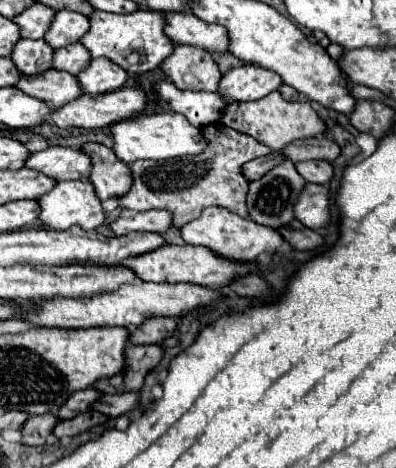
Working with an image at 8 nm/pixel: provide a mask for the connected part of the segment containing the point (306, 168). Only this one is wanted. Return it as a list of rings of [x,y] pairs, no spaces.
[[[301,161],[295,163],[295,169],[303,179],[307,179],[307,183],[327,183],[333,177],[329,161]]]

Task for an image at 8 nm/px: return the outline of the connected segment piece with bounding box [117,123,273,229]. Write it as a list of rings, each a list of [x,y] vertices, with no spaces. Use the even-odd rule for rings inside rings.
[[[221,123],[207,125],[201,129],[207,147],[199,155],[187,155],[179,159],[167,159],[167,161],[137,161],[131,163],[131,175],[133,185],[131,189],[117,199],[119,207],[135,209],[135,211],[147,211],[147,209],[165,209],[173,215],[173,227],[181,229],[191,219],[197,219],[203,209],[207,207],[223,207],[227,211],[233,211],[235,215],[247,217],[247,179],[241,173],[241,167],[255,159],[273,153],[273,149],[261,145],[249,135],[243,135],[235,129],[223,127]]]

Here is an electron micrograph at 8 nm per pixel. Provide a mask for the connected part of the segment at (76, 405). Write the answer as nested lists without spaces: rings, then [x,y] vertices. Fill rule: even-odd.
[[[95,389],[75,391],[75,393],[61,405],[61,409],[57,411],[57,417],[59,417],[59,419],[73,419],[73,417],[77,417],[79,413],[89,411],[89,405],[95,403],[99,397],[101,397],[101,393],[95,391]]]

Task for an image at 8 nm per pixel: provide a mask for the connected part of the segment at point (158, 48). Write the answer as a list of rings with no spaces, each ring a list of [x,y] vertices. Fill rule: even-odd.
[[[139,9],[127,15],[93,11],[89,15],[89,31],[79,43],[91,53],[91,57],[105,57],[123,67],[127,73],[145,73],[159,67],[161,59],[173,51],[173,41],[163,33],[163,25],[165,17],[161,11]]]

